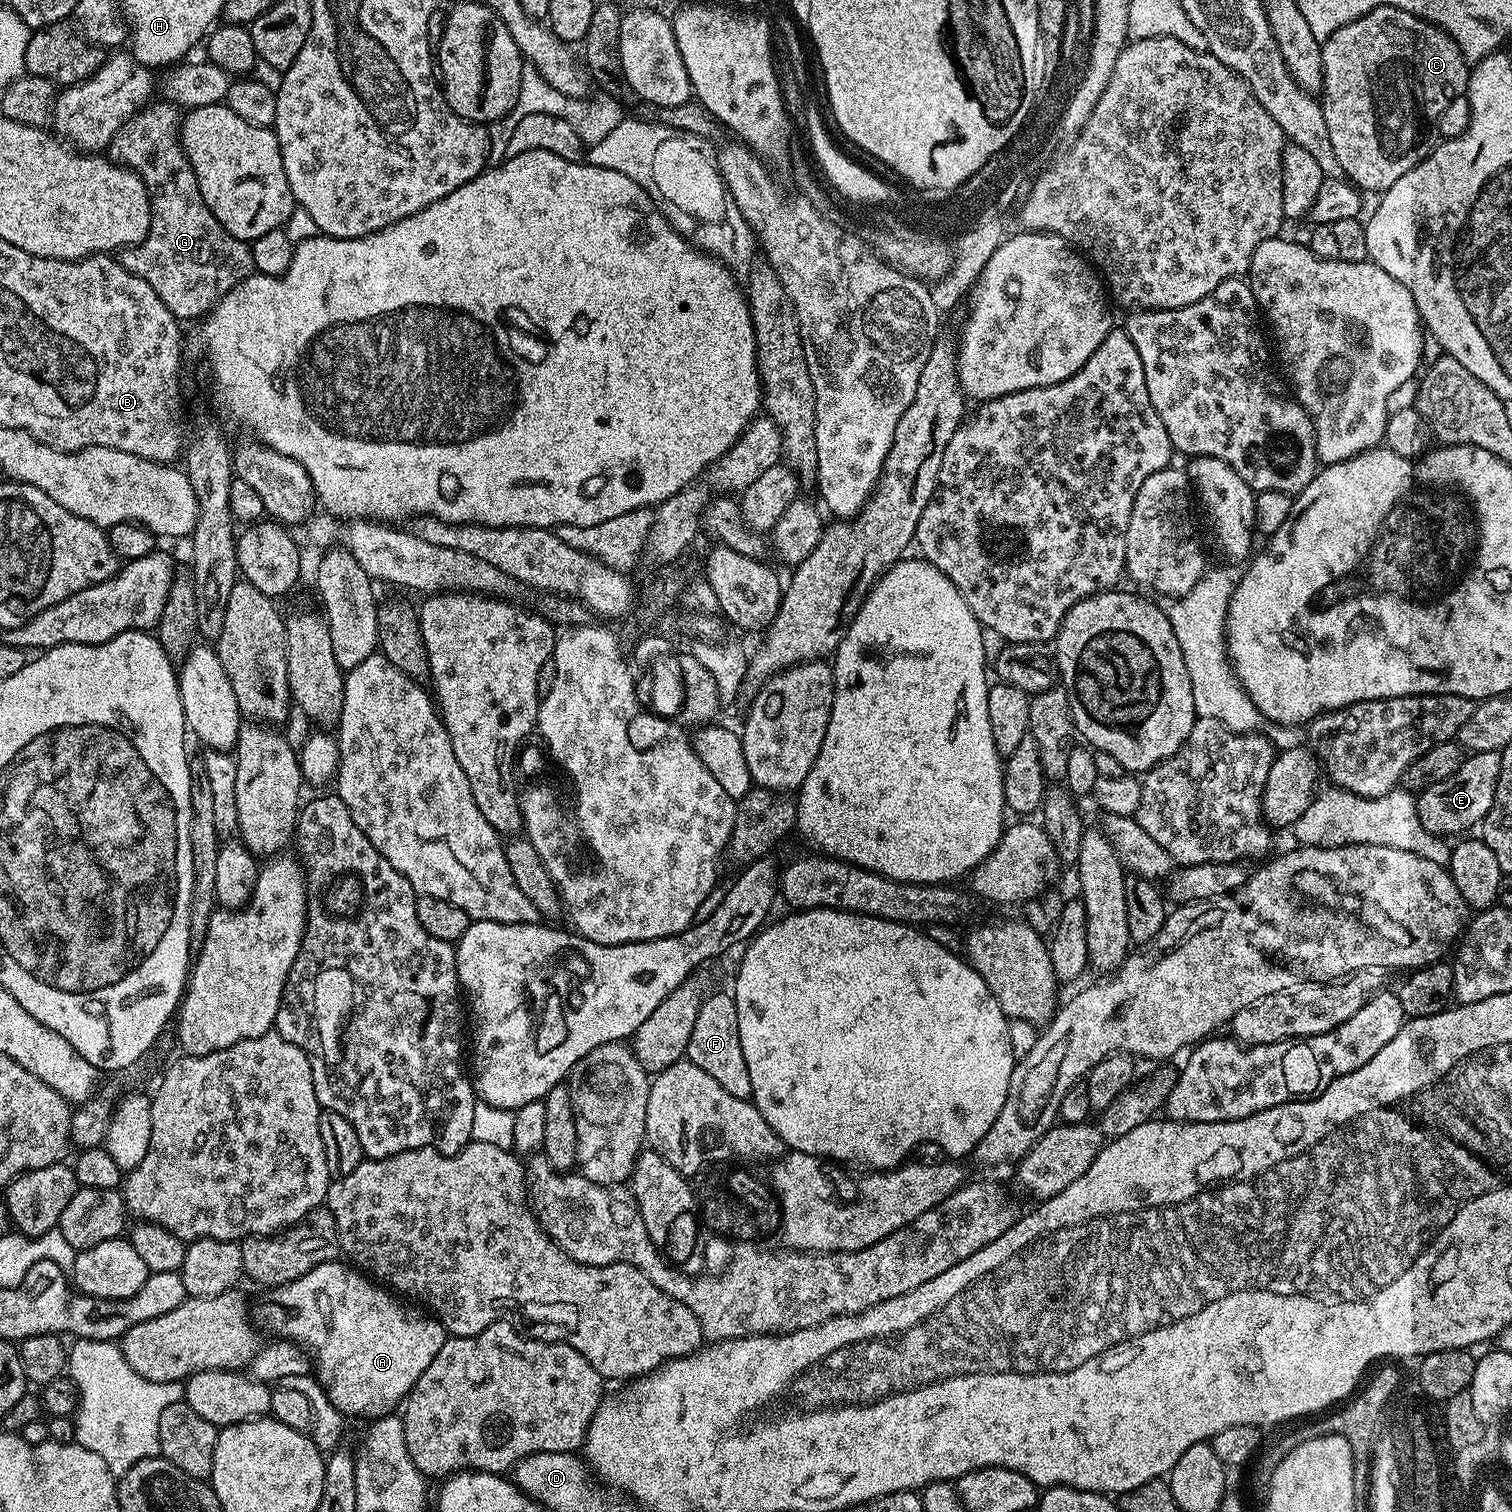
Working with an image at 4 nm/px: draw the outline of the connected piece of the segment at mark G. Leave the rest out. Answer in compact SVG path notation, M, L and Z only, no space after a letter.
M167 102L159 103L135 112L121 126L118 134L114 134L106 149L107 155L117 164L132 169L143 178L148 195L152 197L152 225L146 238L141 244L133 244L131 248L123 249L118 259L120 265L130 270L130 274L138 274L142 282L150 285L150 290L154 290L154 294L162 298L166 310L170 310L170 314L174 314L177 321L199 321L212 311L217 300L225 296L234 285L253 275L252 250L249 241L231 236L222 226L222 222L214 218L210 206L206 206L202 190L198 190L198 178L186 158L184 147L180 144L181 109Z

